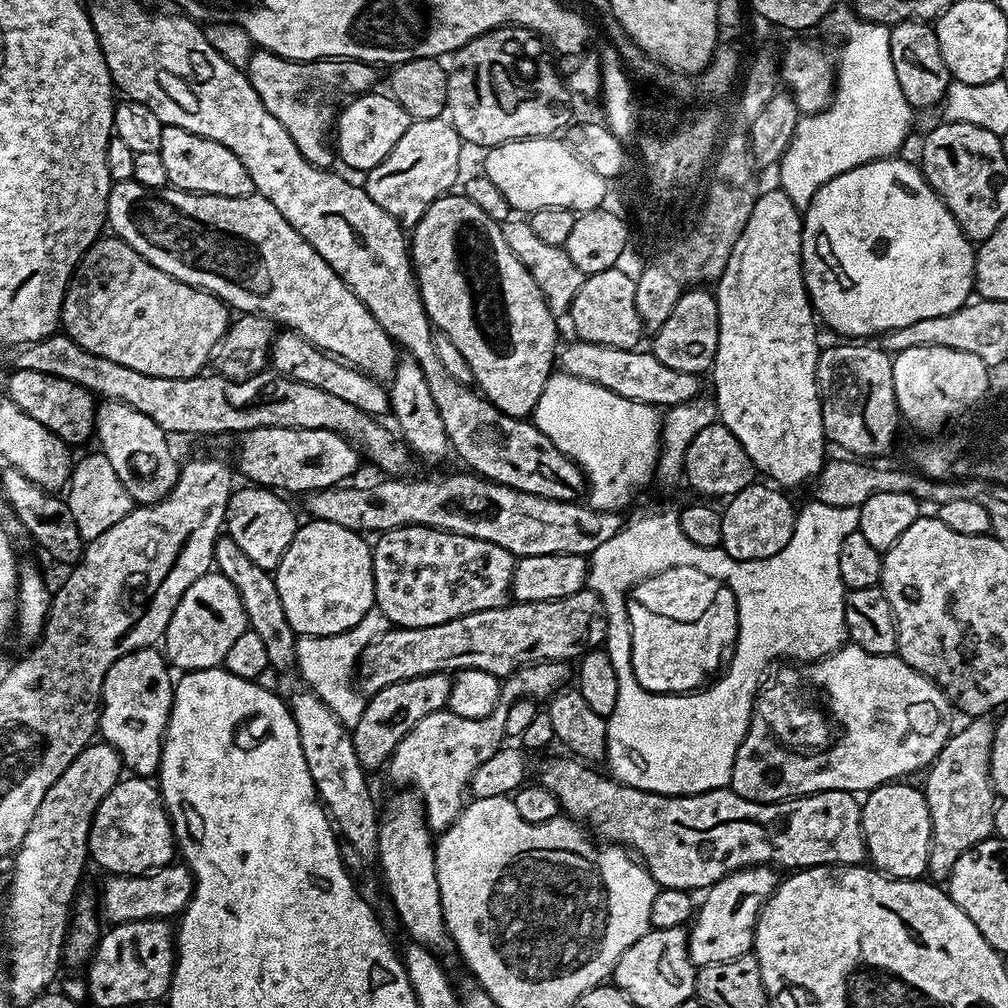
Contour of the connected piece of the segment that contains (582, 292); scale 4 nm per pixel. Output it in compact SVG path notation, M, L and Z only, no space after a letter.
M617 266L593 276L585 276L578 294L574 294L570 309L572 328L579 339L615 348L635 349L639 345L636 343L640 340L640 331L644 332L646 325L635 306L636 281L622 269Z

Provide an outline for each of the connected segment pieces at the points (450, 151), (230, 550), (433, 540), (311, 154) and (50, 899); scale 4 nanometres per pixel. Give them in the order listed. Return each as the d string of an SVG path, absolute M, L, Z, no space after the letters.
M447 119L413 120L409 123L406 134L398 138L388 157L367 172L365 180L368 181L363 181L362 187L370 194L370 198L374 198L374 202L378 202L378 206L382 206L382 210L386 210L386 214L390 214L401 225L415 226L424 217L425 210L451 189L448 187L455 182L456 175L460 172L460 148L462 149L460 135Z
M224 534L216 541L216 554L214 564L218 571L238 590L242 598L244 613L248 616L248 627L251 631L262 638L263 644L266 645L266 654L268 655L269 665L273 669L277 668L280 672L293 671L297 663L296 657L296 631L286 622L286 610L282 610L282 598L278 598L278 586L276 585L275 575L271 571L257 566L242 554L242 550L233 541L232 537Z
M423 526L391 528L377 540L380 541L372 548L372 569L376 587L375 607L380 608L392 626L398 628L438 626L442 622L450 622L471 612L503 608L509 603L512 572L516 569L516 560L496 544Z
M256 50L248 60L246 71L254 90L262 98L266 110L270 114L274 114L274 118L278 118L278 122L282 122L282 126L286 126L286 130L290 134L290 138L294 138L298 150L311 164L317 166L331 165L328 163L334 160L334 152L330 147L329 140L338 115L340 96L364 94L377 87L377 69L360 60L325 58L301 62L287 60L276 56L273 52Z
M103 742L89 744L87 748L81 750L78 758L74 758L74 762L70 762L70 766L66 766L66 770L60 775L58 782L54 782L54 786L50 786L50 790L46 790L46 798L42 798L42 806L38 806L38 810L34 814L34 822L30 822L30 830L26 830L26 838L22 838L19 848L14 853L16 865L12 868L12 885L8 888L8 958L6 958L8 993L11 996L11 1003L13 1005L18 1006L18 1004L21 1004L21 1006L27 1006L34 1002L40 995L47 993L57 979L56 971L59 970L60 964L62 965L62 957L64 955L64 941L68 939L70 909L73 907L74 901L78 896L76 887L80 884L80 875L84 872L84 863L87 865L90 860L88 854L88 831L92 825L94 814L102 802L102 798L106 798L106 794L110 794L110 790L114 790L114 786L121 779L122 765L119 754L111 746Z

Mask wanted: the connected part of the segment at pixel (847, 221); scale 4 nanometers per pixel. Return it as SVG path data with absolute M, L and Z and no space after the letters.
M900 159L872 160L869 164L863 164L852 168L849 172L838 174L833 180L820 187L812 201L803 209L804 229L802 230L800 265L804 267L804 285L808 291L808 298L812 301L815 315L823 323L825 320L840 335L840 338L872 338L868 336L874 335L875 332L883 334L894 328L922 322L922 318L945 316L964 307L973 295L976 278L976 254L973 241L965 236L954 214L944 205L940 195L929 186L928 181L924 179L923 171L917 165L915 168L910 161Z

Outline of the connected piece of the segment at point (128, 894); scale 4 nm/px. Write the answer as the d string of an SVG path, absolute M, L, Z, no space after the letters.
M183 862L170 863L154 872L146 872L143 876L109 875L107 879L104 889L100 892L100 900L98 896L98 908L109 925L125 924L135 920L176 918L192 901L192 871Z

